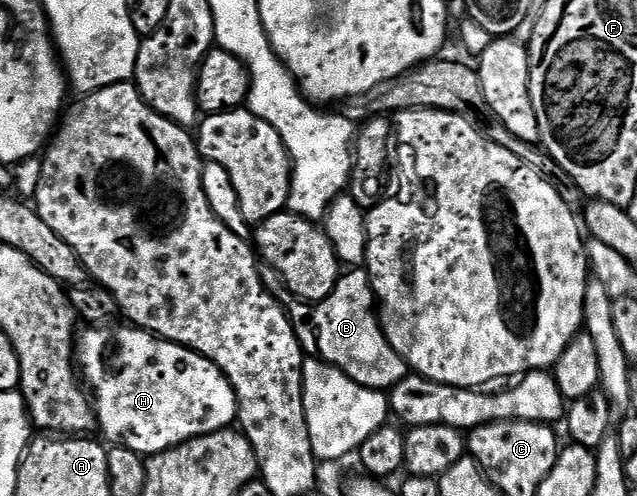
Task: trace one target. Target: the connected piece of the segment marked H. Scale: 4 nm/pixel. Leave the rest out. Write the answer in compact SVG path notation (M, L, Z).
M92 325L87 328L89 331L81 330L74 351L83 382L90 388L94 400L99 434L109 444L151 457L182 445L187 439L198 439L201 435L231 428L237 422L234 389L209 359L135 325L108 326L112 325Z

